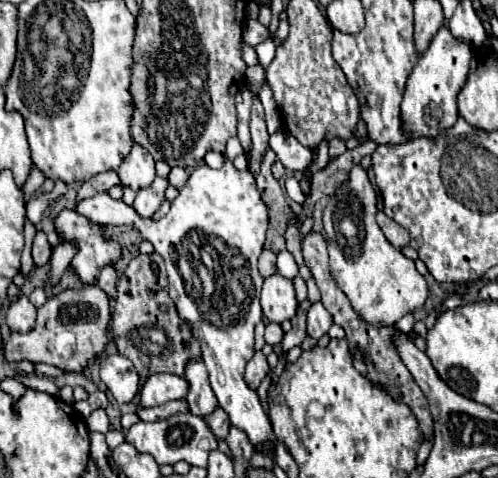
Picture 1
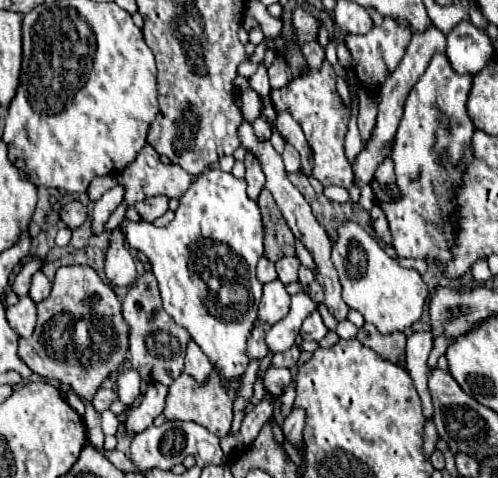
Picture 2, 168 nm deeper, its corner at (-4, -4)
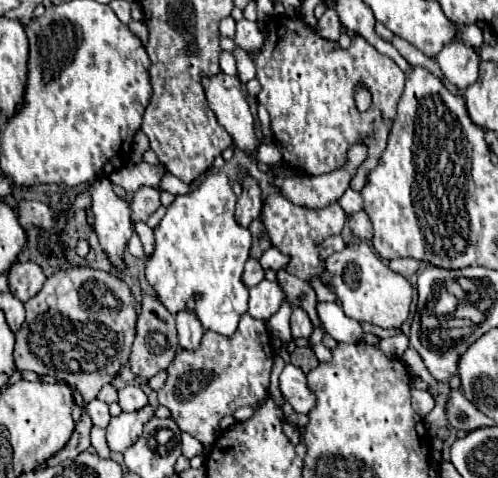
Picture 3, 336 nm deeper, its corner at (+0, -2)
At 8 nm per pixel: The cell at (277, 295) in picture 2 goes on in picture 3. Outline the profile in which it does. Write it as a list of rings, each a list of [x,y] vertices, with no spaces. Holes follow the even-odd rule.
[[[262,280],[254,288],[250,288],[248,314],[260,320],[268,320],[280,308],[282,302],[284,302],[284,296],[278,284],[270,280]]]

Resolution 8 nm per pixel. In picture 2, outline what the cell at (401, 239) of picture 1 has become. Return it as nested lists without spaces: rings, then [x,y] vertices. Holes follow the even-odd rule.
[[[376,204],[372,210],[370,210],[370,218],[372,218],[372,226],[374,226],[374,232],[376,236],[390,244],[392,242],[392,234],[390,234],[390,226],[388,226],[388,220],[386,220],[386,214],[382,212],[382,208]]]

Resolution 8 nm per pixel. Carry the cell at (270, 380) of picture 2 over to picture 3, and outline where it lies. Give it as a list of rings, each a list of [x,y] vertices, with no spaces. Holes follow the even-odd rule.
[[[294,364],[284,366],[280,374],[280,390],[296,412],[310,412],[316,406],[316,394],[308,388],[306,374]]]

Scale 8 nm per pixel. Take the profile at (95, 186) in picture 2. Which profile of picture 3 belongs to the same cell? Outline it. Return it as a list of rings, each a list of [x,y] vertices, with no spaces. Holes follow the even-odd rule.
[[[108,178],[94,180],[88,190],[92,194],[94,230],[100,244],[108,258],[116,266],[122,266],[122,254],[134,232],[134,224],[130,220],[130,200],[116,196]]]

